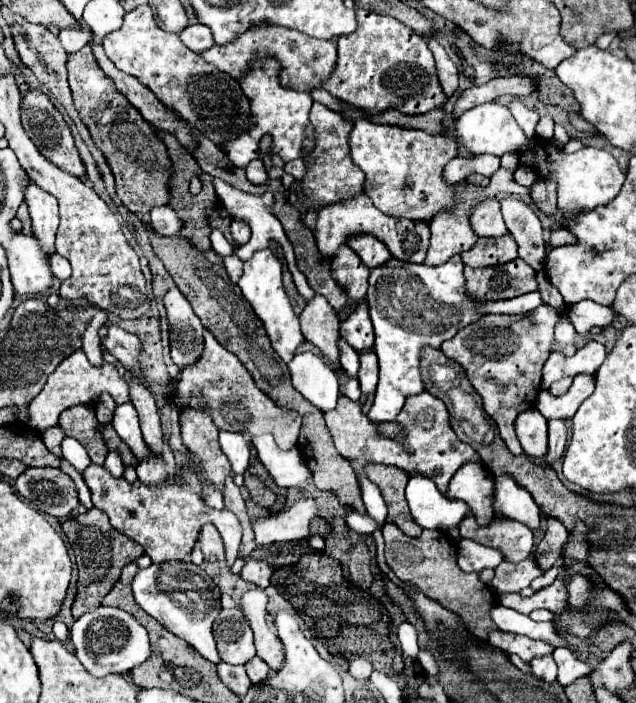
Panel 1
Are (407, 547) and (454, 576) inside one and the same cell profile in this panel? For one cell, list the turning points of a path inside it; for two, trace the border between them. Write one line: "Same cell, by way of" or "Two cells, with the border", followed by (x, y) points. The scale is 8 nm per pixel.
Same cell, by way of (421, 568)

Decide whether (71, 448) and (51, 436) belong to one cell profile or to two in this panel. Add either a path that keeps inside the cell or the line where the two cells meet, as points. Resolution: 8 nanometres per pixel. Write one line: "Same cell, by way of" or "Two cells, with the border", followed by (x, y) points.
Two cells, with the border (62, 457), (60, 445), (63, 441), (63, 438), (66, 435)

